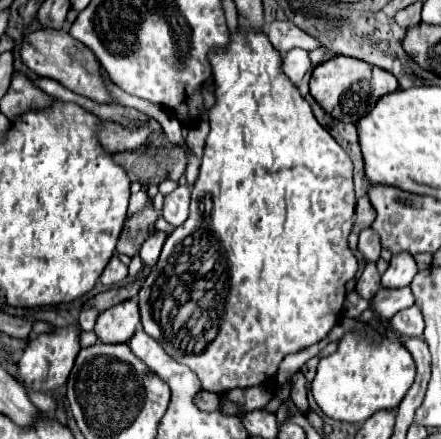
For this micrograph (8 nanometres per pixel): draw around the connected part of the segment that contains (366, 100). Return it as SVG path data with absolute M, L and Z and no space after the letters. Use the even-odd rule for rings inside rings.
M333 56L331 60L321 62L313 70L309 88L311 88L311 96L321 104L321 108L325 112L329 112L331 116L335 116L343 122L355 124L355 120L365 116L365 112L369 112L369 108L373 108L373 104L381 96L397 90L397 80L393 74L389 74L377 66L371 66L367 62L361 62L357 58Z

